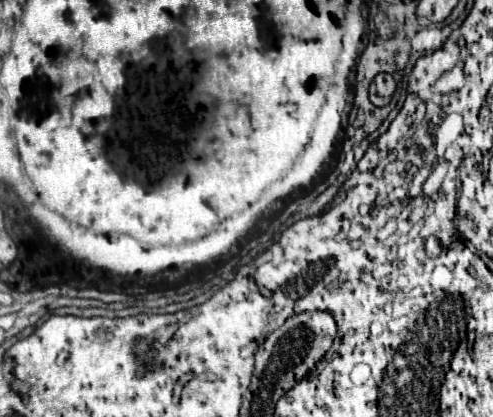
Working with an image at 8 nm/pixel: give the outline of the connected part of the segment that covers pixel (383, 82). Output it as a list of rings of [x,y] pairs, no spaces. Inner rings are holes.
[[[379,73],[373,83],[371,83],[371,89],[369,89],[369,99],[373,105],[377,107],[383,107],[391,101],[391,95],[395,91],[395,81],[389,73]]]

